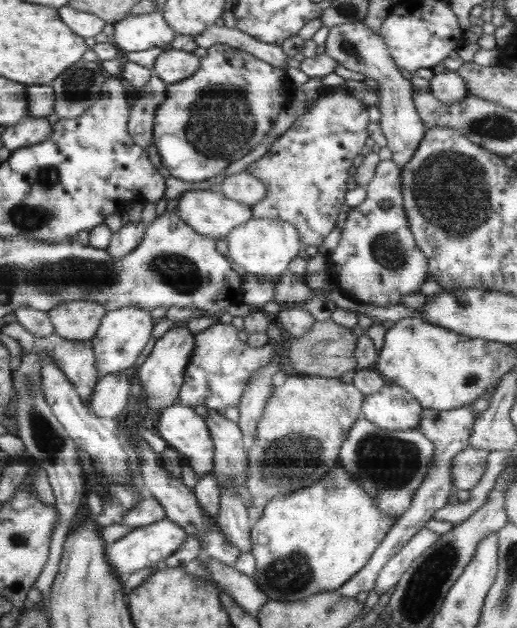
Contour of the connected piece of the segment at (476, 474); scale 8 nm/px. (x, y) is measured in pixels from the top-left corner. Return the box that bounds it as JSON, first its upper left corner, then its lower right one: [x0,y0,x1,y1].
[452,446,490,490]

